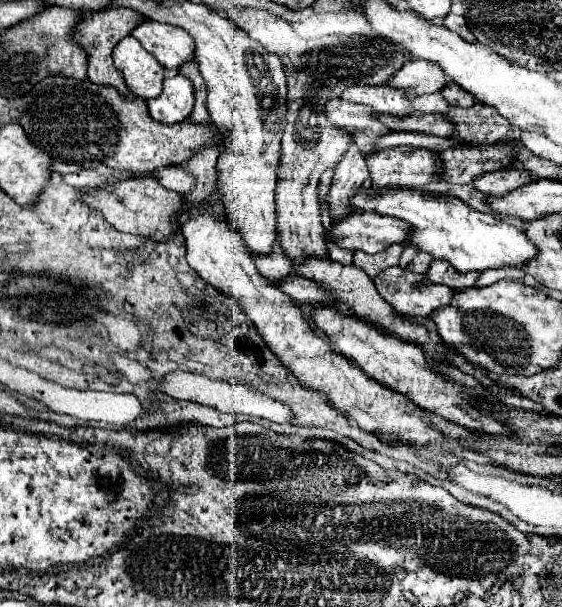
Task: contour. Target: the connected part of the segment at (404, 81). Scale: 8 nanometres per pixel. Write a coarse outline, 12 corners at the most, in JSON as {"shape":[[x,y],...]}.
{"shape":[[426,60],[406,62],[386,86],[408,98],[440,92],[446,74]]}

